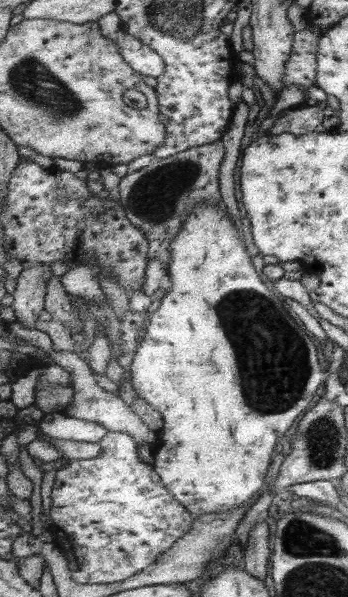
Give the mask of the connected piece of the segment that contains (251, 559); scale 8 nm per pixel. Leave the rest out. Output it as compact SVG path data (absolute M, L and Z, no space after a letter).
M265 522L255 525L251 530L249 542L243 550L244 569L261 580L269 575L271 561L271 531Z

